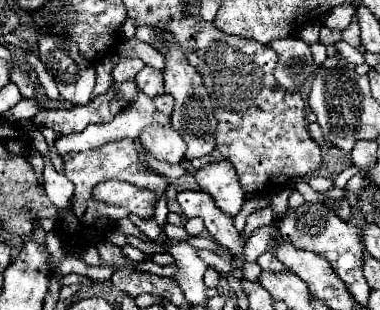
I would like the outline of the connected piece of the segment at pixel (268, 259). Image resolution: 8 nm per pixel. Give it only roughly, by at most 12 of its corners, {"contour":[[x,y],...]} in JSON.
{"contour":[[266,251],[258,257],[262,271],[286,273],[290,269],[276,259],[276,255]]}

